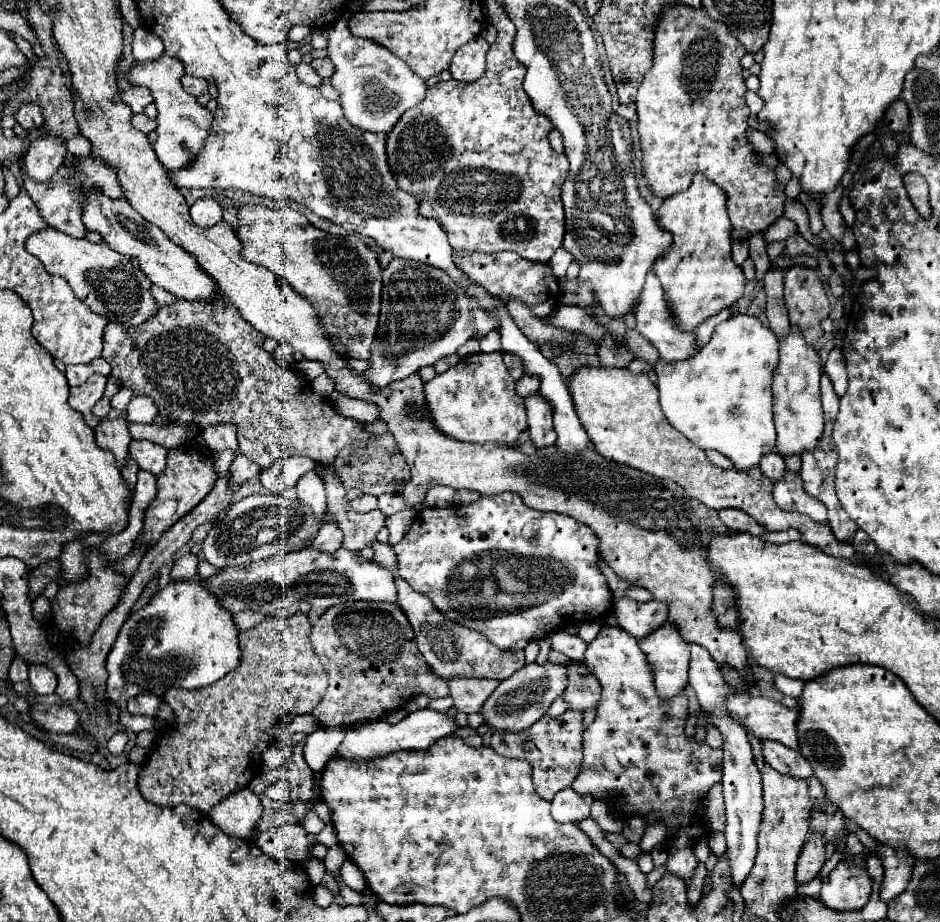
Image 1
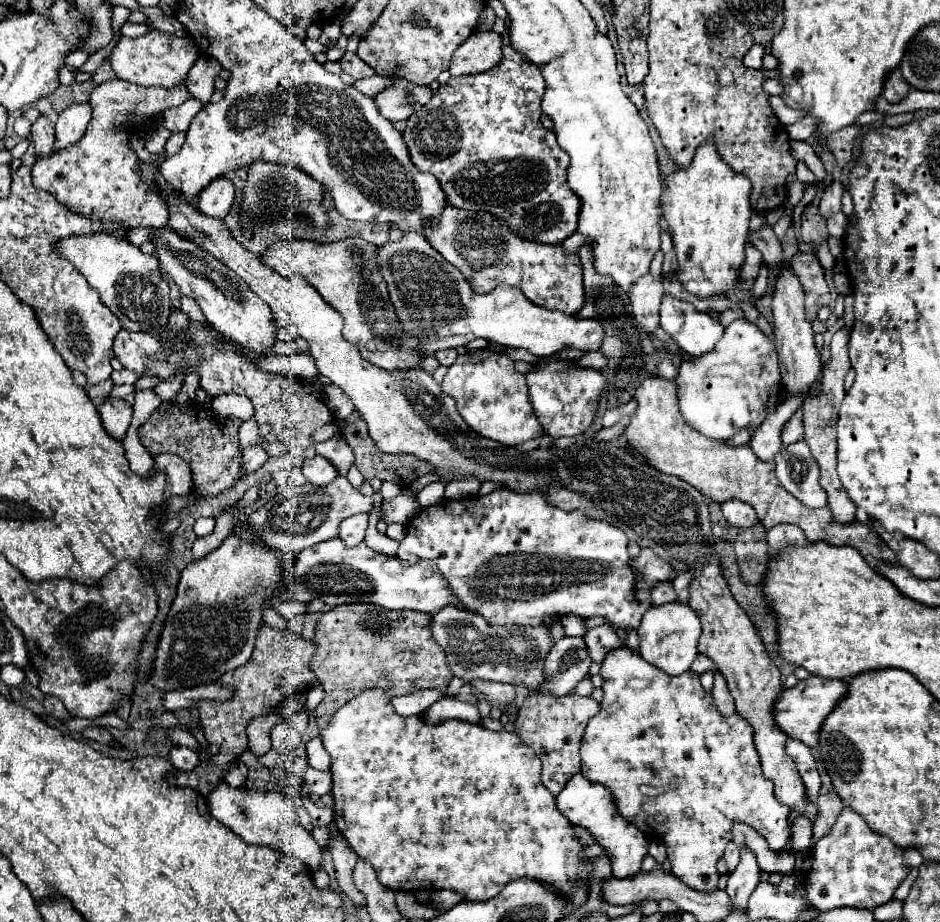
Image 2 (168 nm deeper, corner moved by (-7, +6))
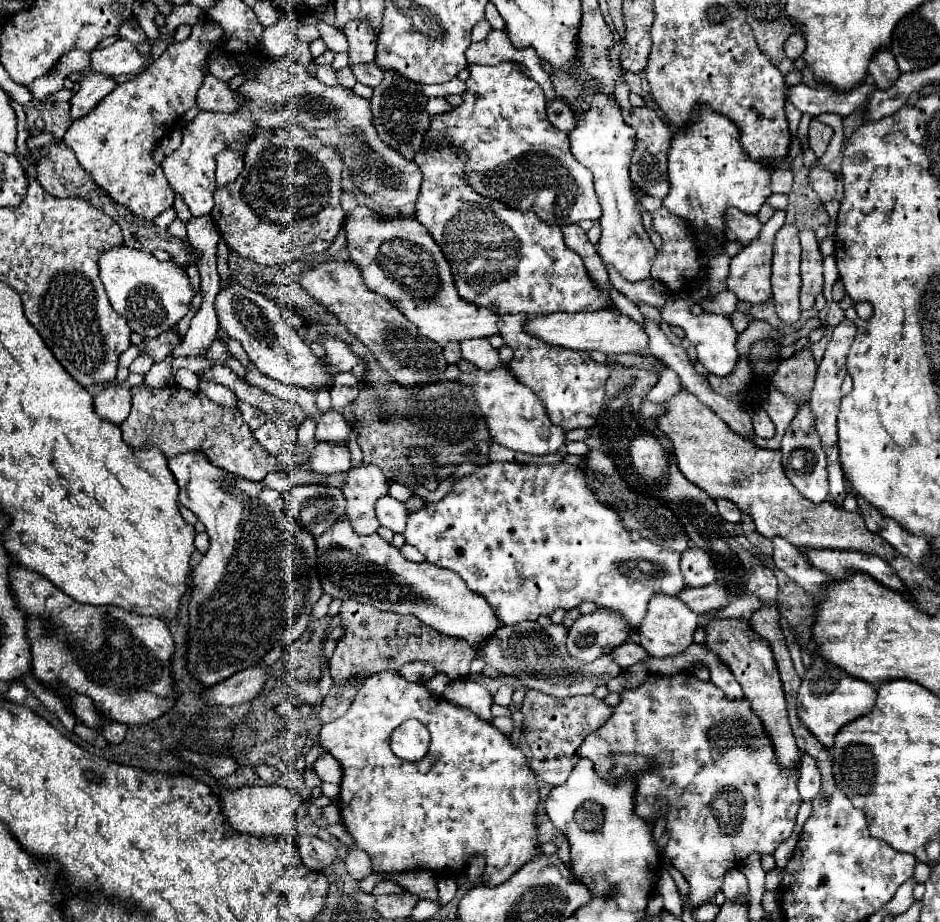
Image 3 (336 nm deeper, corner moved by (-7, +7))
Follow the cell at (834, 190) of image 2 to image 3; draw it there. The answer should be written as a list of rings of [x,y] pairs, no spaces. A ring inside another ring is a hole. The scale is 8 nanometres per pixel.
[[[814,166],[808,174],[812,188],[818,192],[822,202],[832,202],[836,196],[836,178],[822,166]]]

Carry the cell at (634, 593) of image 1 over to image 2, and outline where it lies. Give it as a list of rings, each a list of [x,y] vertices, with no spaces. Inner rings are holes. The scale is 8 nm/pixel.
[[[660,583],[652,591],[652,603],[654,605],[670,603],[670,601],[676,601],[676,599],[678,599],[678,595],[676,595],[676,591],[674,591],[674,587],[670,583]]]

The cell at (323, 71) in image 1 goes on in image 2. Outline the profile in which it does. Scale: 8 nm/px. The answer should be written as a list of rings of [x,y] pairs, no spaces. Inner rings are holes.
[[[346,53],[340,59],[340,65],[342,65],[342,71],[352,75],[354,79],[364,79],[364,77],[372,77],[374,75],[374,69],[370,65],[366,65],[362,59],[358,59],[356,53]]]

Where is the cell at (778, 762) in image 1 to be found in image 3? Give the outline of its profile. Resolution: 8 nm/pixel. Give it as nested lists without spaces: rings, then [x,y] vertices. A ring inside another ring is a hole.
[[[802,756],[800,762],[800,778],[798,778],[798,792],[802,800],[814,800],[814,796],[820,792],[820,770],[810,756]]]

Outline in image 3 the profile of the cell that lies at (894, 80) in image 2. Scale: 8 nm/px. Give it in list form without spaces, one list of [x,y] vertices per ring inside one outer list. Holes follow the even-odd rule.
[[[880,50],[874,60],[868,66],[868,74],[872,76],[874,84],[880,90],[888,90],[900,76],[898,64],[894,62],[894,56],[890,54],[890,50]]]

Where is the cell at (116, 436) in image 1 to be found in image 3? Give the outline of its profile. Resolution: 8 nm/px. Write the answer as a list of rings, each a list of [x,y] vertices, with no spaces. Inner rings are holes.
[[[108,386],[100,396],[94,398],[98,416],[114,424],[122,424],[130,414],[130,390],[126,386]]]

